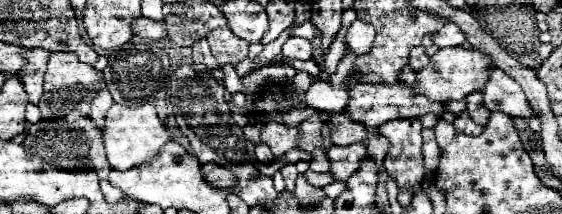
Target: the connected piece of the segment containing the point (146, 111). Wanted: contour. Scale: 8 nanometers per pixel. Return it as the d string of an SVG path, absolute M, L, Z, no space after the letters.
M153 102L139 104L113 104L107 112L107 122L103 128L103 142L107 150L107 160L115 170L129 170L145 160L153 160L157 152L171 140L169 128L155 112Z

